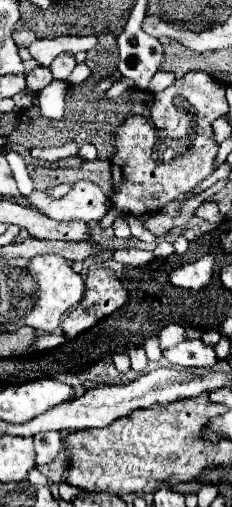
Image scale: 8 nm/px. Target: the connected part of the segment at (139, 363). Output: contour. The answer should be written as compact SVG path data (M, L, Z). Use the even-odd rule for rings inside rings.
M143 346L133 348L133 350L129 352L129 356L131 356L131 368L133 368L133 370L143 370L143 368L147 366L147 362L149 362Z

